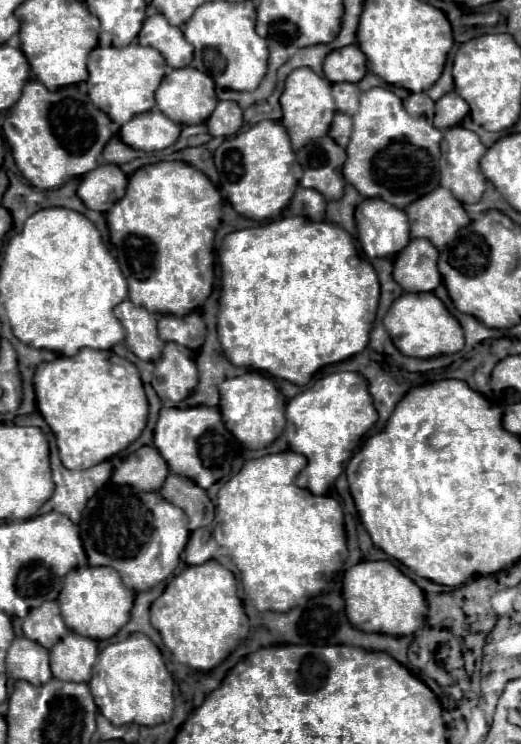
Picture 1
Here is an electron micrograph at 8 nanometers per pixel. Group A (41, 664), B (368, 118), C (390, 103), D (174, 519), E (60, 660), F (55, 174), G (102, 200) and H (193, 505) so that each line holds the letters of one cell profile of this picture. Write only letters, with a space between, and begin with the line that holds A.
A
B C
D
E
F
G
H

